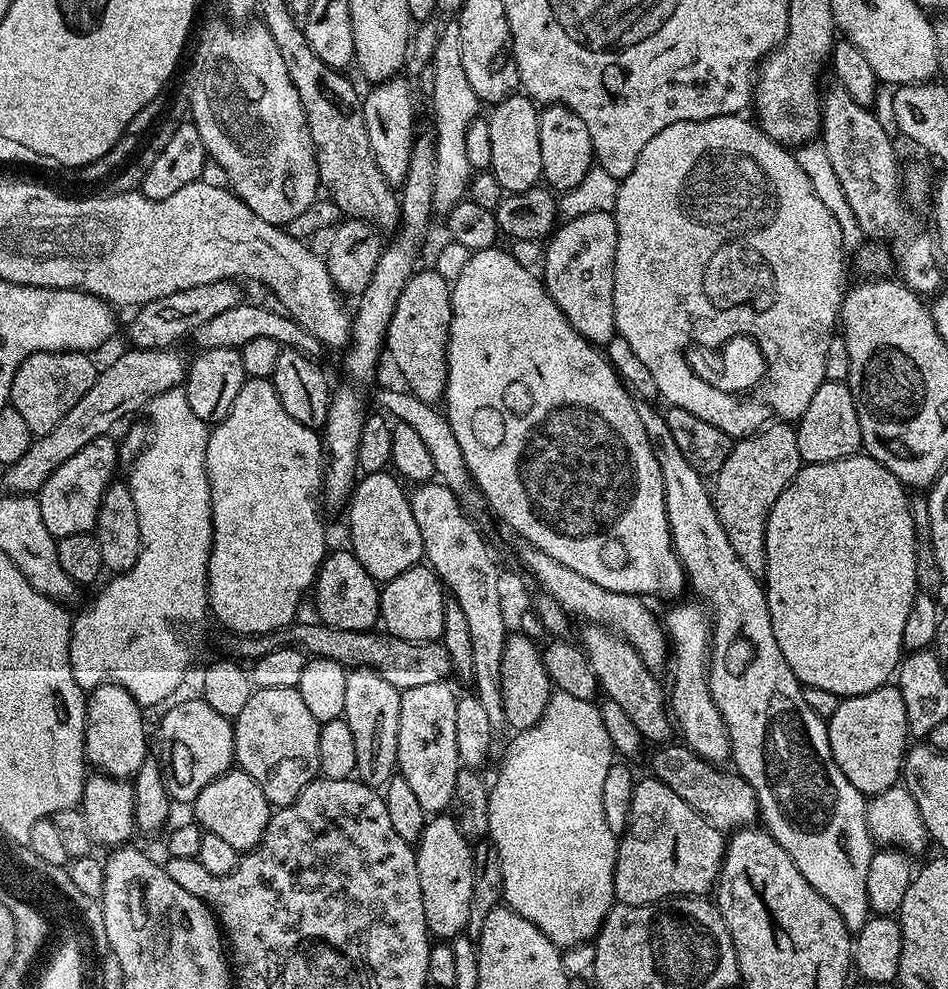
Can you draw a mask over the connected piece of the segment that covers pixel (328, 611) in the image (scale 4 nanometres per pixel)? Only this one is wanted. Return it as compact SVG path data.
M350 550L329 551L320 563L320 573L316 575L316 612L319 623L328 624L338 630L366 632L377 627L380 620L380 588L377 580L366 574L366 566Z

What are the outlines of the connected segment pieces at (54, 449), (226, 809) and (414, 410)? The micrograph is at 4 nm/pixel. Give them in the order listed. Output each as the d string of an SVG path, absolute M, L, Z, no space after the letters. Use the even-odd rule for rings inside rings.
M133 347L130 352L124 352L108 369L97 375L94 386L78 398L78 402L50 430L50 434L33 439L30 450L18 458L18 462L7 465L3 469L3 487L12 494L36 494L40 488L66 462L66 458L74 458L82 446L90 446L94 438L109 435L119 420L127 418L131 412L147 409L148 403L167 388L179 388L186 379L186 360L176 353L175 347L140 349Z
M229 770L214 778L214 782L210 782L198 794L194 802L195 808L195 823L199 824L204 832L218 834L218 838L224 839L241 854L251 852L259 846L270 815L268 799L266 794L262 794L258 782L254 782L250 774L239 770Z
M396 388L382 389L376 396L376 404L380 407L377 409L381 413L387 414L393 421L405 424L406 426L414 426L414 431L422 437L422 442L426 442L426 450L430 450L430 458L434 458L434 470L436 471L439 483L447 486L459 498L461 504L465 506L471 505L471 500L477 499L478 492L474 487L472 475L468 473L466 458L462 458L462 446L458 446L458 438L454 438L454 430L450 426L447 415L437 405L422 402L422 398L418 398L413 392L407 390L399 392Z

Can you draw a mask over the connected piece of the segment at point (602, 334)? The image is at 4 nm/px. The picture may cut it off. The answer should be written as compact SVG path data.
M595 212L565 219L547 244L542 252L542 283L545 290L582 338L597 346L606 346L618 335L614 322L614 278L618 250L615 215Z

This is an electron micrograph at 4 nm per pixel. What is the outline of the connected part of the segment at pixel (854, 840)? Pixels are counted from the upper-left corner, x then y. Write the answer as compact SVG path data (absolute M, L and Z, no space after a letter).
M644 410L640 417L642 426L646 426L646 438L650 438L654 458L658 458L658 466L662 470L672 546L685 570L687 583L696 587L697 594L701 596L697 597L710 609L712 646L708 662L708 685L724 719L728 741L732 743L731 763L736 763L733 764L735 771L746 782L750 782L763 827L780 843L782 850L790 854L802 878L806 878L806 882L810 882L810 886L818 890L818 894L822 894L822 898L826 898L826 902L830 902L834 910L838 910L849 933L855 934L870 919L866 874L870 874L874 841L868 832L864 813L866 797L863 792L850 786L846 774L838 770L830 750L828 725L825 720L818 718L818 714L814 714L814 710L810 710L810 706L806 706L800 680L794 670L790 670L786 658L782 658L782 650L778 650L770 622L765 585L761 577L750 574L750 570L746 570L746 566L738 562L738 554L734 554L734 546L730 546L730 538L726 538L722 522L718 522L716 507L705 477L694 470L694 466L686 462L682 450L678 450L674 437L670 434L670 426L666 426L664 421L663 411Z

